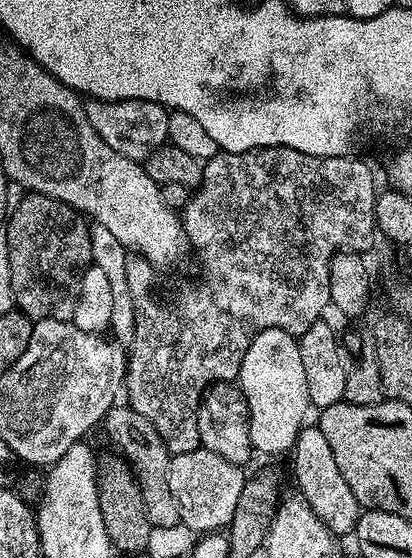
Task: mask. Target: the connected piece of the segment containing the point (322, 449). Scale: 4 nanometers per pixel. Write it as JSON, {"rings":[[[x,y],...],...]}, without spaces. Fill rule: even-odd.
{"rings":[[[304,427],[296,437],[296,444],[290,450],[292,469],[296,472],[296,485],[299,496],[318,515],[333,535],[351,534],[356,528],[362,512],[358,499],[354,499],[354,491],[350,491],[350,483],[342,479],[342,471],[338,471],[338,463],[334,463],[334,455],[330,451],[330,443],[326,443],[326,435],[318,427]]]}

